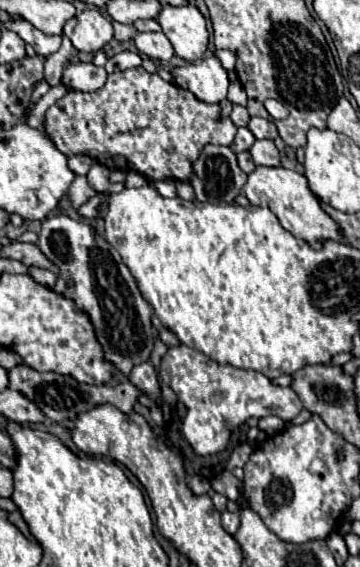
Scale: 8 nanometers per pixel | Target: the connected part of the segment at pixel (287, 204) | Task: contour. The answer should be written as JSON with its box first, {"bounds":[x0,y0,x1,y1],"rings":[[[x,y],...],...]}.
{"bounds":[242,166,340,248],"rings":[[[258,166],[252,174],[248,174],[248,180],[242,188],[242,194],[250,200],[252,206],[268,206],[292,236],[308,240],[312,248],[320,248],[320,240],[340,240],[340,232],[336,222],[320,208],[318,200],[312,196],[306,178],[296,170],[286,170],[282,166],[266,168]]]}

